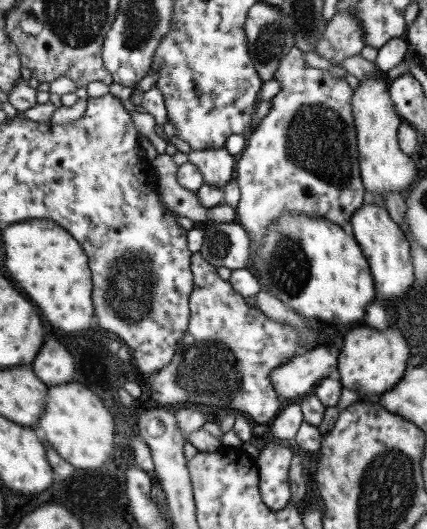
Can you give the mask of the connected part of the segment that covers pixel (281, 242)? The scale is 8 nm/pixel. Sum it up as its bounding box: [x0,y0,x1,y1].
[249,213,374,324]

